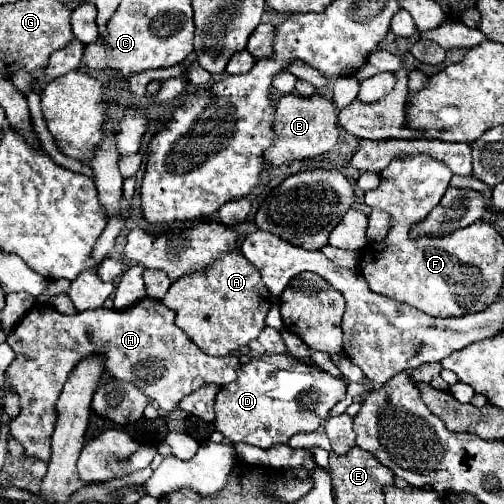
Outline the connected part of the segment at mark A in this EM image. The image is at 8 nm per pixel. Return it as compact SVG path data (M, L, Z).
M237 252L221 254L205 272L173 282L161 304L175 312L175 324L209 356L227 356L255 340L271 308L269 290L261 284L257 268Z

